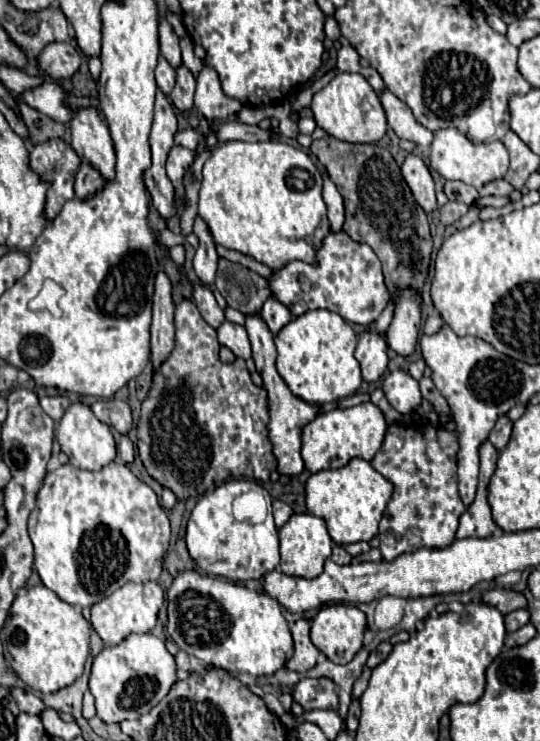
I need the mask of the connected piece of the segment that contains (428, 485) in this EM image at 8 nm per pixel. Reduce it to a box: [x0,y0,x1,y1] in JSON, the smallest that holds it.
[372,425,466,561]

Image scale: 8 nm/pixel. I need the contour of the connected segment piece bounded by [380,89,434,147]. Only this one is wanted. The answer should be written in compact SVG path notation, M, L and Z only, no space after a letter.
M388 89L380 95L380 101L384 105L386 117L388 117L388 125L396 131L396 135L400 139L408 139L420 147L428 147L434 139L434 133L428 131L424 125L420 125L416 121L416 117L412 115L410 107L400 101L396 95L392 95Z

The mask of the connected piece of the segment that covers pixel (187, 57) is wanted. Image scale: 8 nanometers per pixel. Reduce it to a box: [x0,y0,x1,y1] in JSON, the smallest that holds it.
[180,35,204,77]

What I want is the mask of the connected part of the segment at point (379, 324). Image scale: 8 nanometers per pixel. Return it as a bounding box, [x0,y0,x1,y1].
[375,300,396,333]

